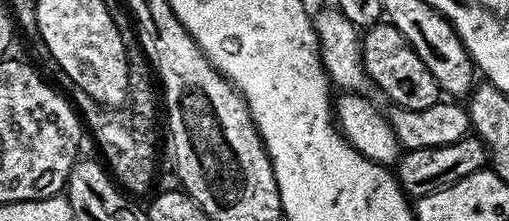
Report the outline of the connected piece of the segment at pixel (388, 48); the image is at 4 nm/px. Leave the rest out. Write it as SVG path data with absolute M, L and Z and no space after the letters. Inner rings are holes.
M389 21L378 22L362 35L362 60L371 84L375 88L378 86L391 99L391 104L423 111L439 102L438 83L432 73L428 73L428 65L420 61L416 49L412 49L404 33L400 33L400 29L396 29Z

